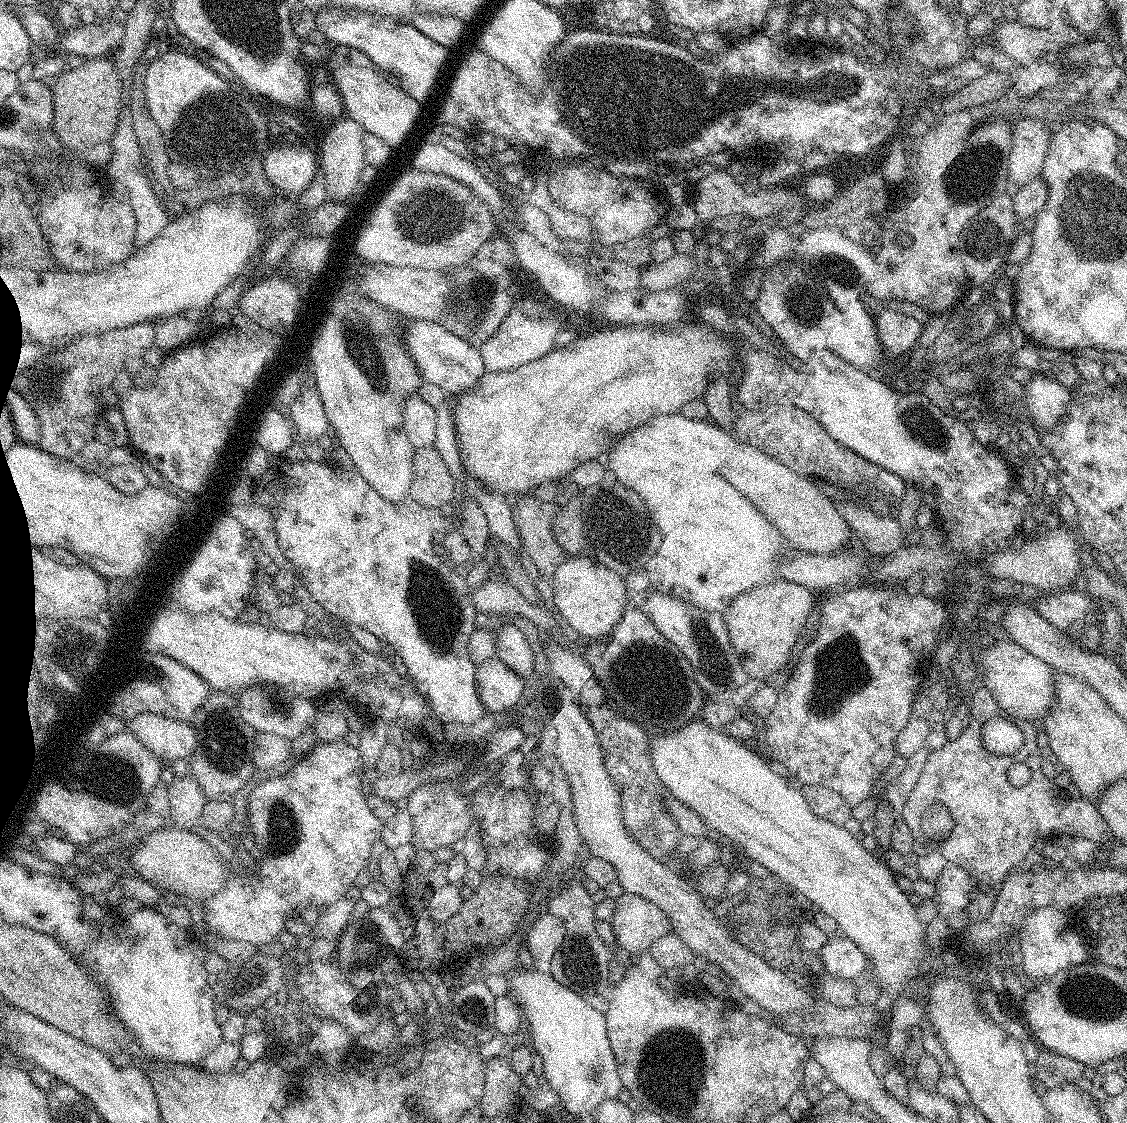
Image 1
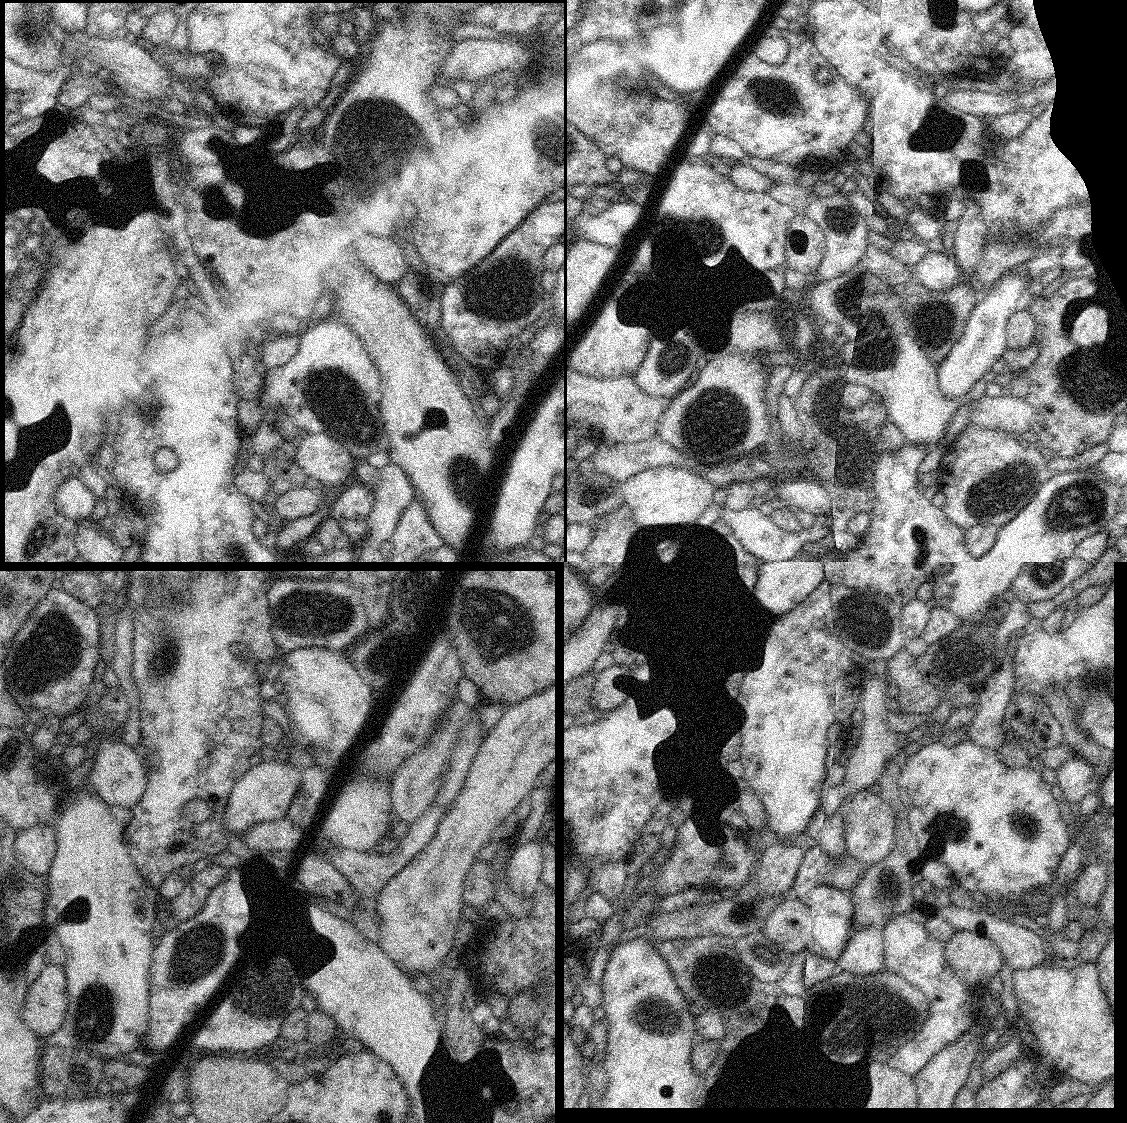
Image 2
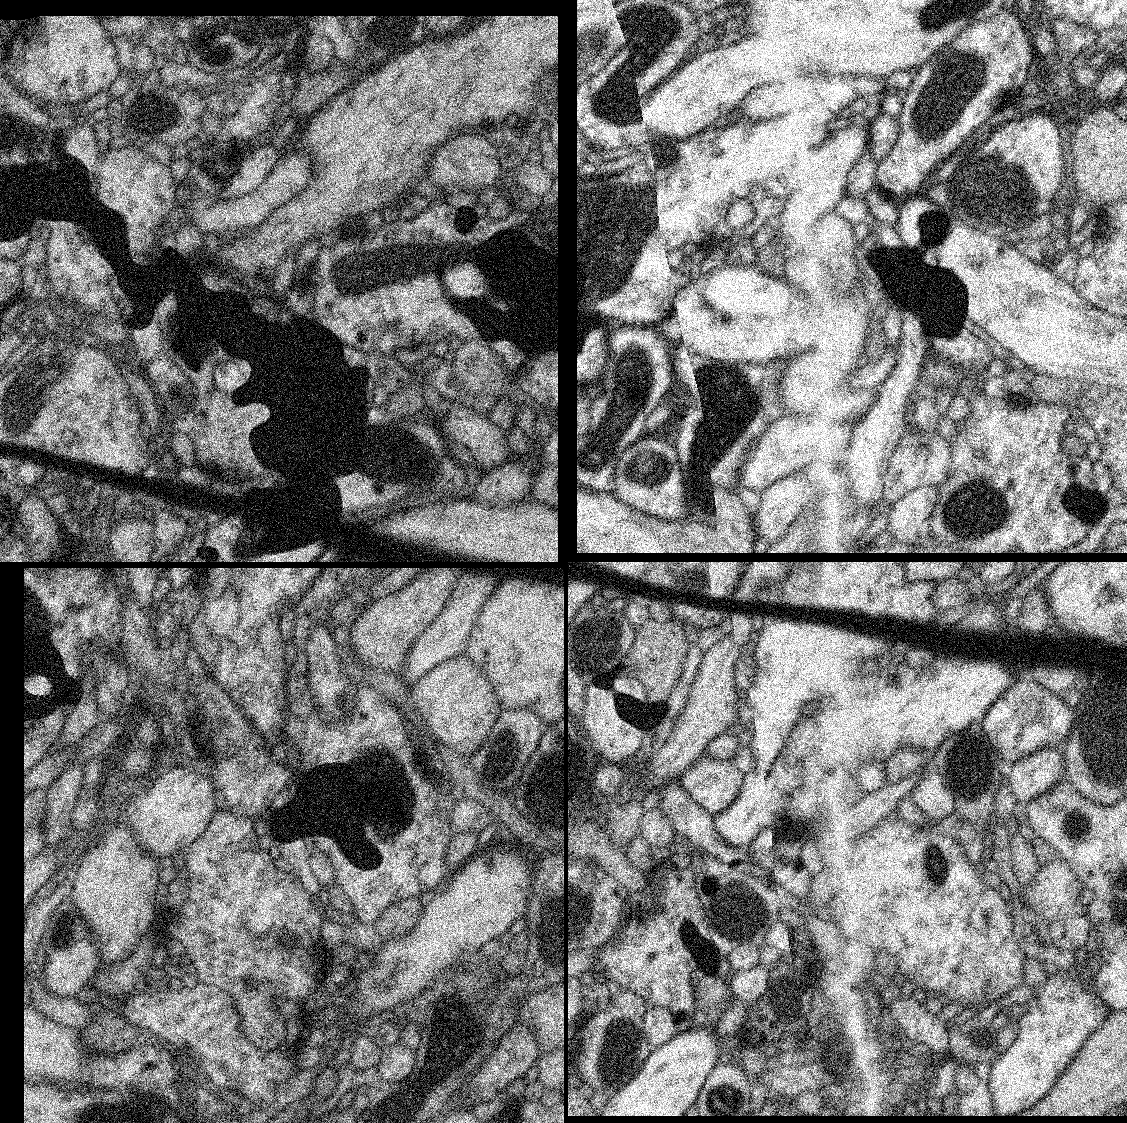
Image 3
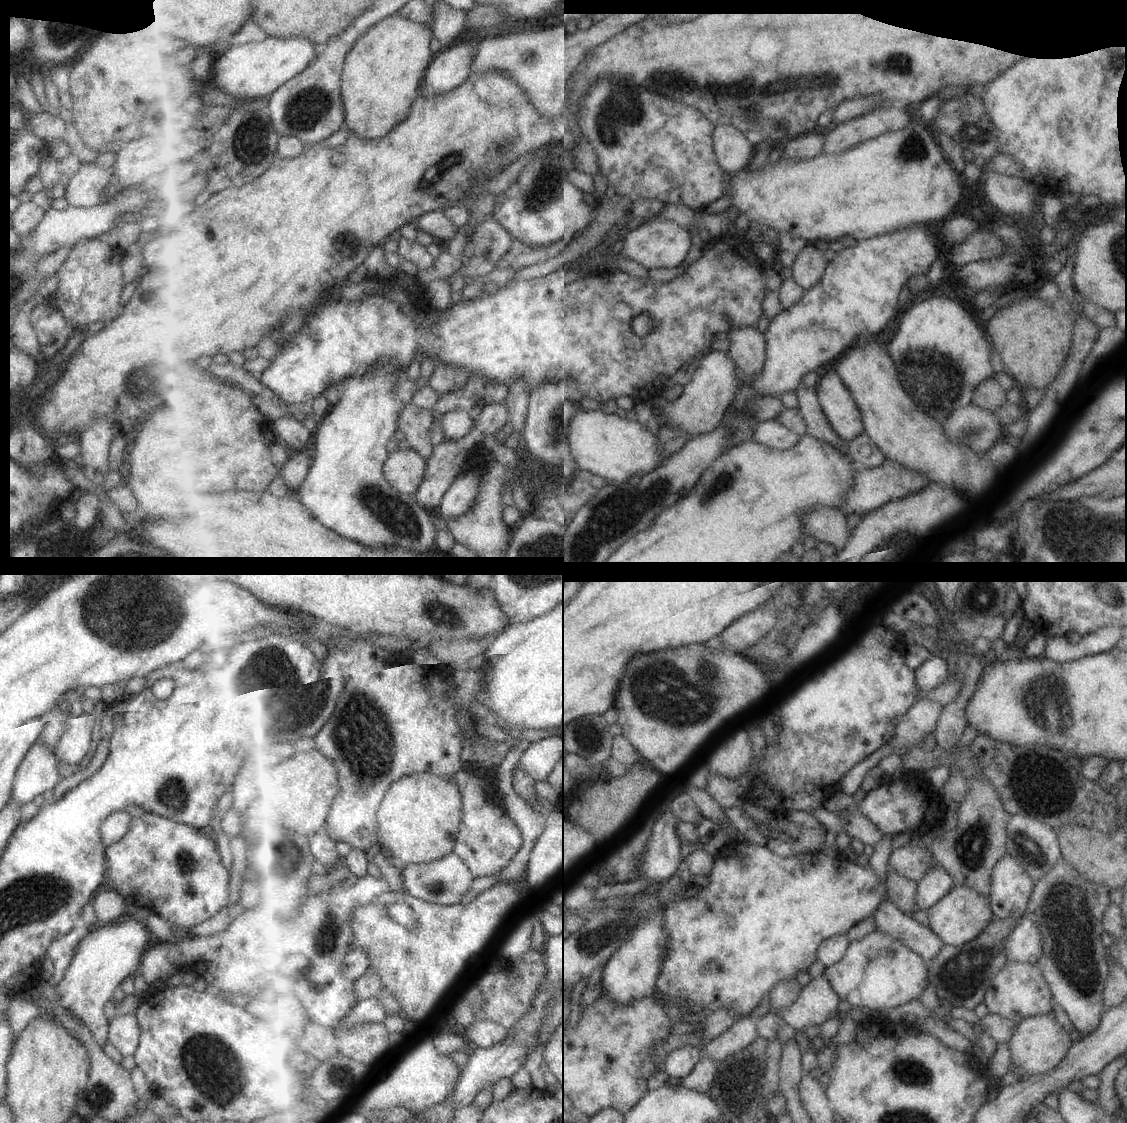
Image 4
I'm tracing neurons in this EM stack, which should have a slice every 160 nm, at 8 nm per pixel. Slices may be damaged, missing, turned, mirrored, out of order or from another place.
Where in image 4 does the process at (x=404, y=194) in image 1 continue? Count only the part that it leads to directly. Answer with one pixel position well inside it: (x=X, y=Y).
(x=604, y=445)

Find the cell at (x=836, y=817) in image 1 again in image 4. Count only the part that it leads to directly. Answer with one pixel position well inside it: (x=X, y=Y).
(x=367, y=1044)

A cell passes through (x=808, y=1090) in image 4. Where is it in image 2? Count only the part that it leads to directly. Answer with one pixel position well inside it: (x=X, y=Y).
(x=986, y=730)

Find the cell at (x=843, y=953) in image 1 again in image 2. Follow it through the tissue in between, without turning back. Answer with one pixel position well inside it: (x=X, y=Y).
(x=937, y=271)

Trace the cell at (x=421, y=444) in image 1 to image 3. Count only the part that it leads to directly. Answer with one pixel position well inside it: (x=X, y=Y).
(x=781, y=504)

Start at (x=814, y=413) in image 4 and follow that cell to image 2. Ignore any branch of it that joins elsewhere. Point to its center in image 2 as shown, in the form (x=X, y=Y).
(x=320, y=878)

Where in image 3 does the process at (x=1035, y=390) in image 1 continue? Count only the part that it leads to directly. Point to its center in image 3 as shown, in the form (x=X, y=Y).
(x=133, y=543)

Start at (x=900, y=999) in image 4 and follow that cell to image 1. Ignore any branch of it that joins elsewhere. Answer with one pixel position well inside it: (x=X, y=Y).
(x=270, y=750)

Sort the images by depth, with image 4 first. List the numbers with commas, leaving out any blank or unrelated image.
4, 2, 3, 1

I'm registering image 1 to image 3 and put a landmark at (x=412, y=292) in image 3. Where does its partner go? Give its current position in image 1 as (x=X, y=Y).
(x=766, y=112)

